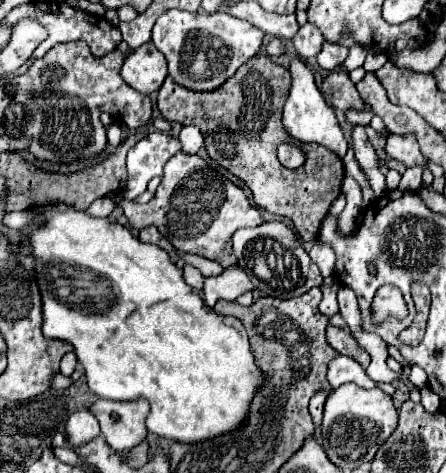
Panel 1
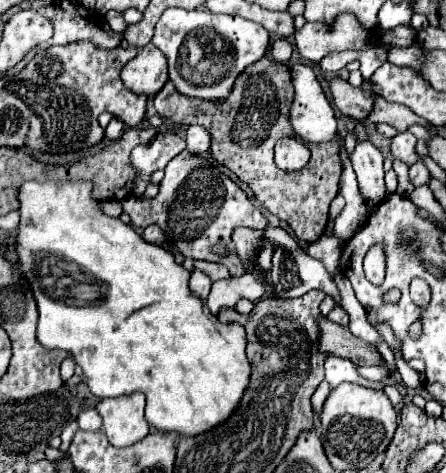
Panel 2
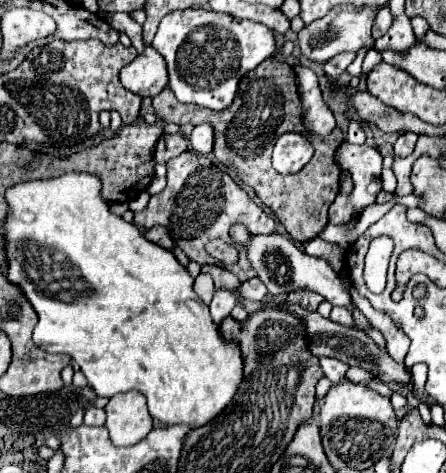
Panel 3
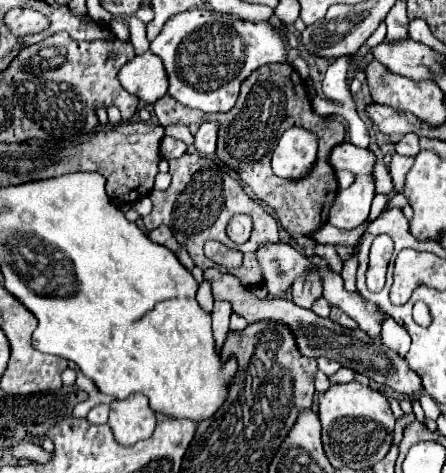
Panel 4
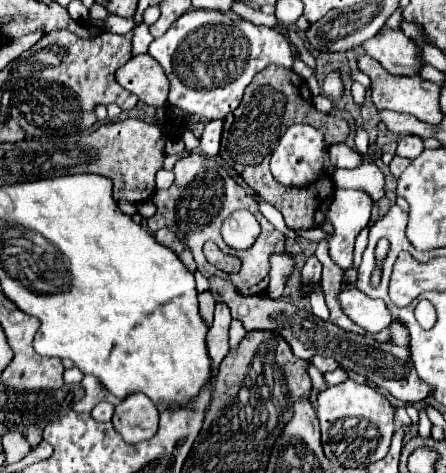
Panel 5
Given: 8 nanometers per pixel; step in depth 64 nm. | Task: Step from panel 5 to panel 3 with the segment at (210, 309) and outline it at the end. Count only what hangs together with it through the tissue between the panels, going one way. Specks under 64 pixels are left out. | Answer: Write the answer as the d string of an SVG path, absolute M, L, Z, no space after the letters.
M198 274L196 276L196 280L194 280L194 292L200 296L200 300L204 302L204 304L210 304L210 300L212 300L212 292L214 292L214 282L212 282L212 278L208 276L208 274Z

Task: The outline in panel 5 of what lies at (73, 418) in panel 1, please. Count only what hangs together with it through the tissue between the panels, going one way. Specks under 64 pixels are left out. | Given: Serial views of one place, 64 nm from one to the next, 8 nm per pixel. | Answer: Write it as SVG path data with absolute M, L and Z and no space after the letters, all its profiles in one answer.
M100 402L94 406L92 410L92 418L98 420L98 422L108 422L112 418L112 412L114 412L114 406L108 404L108 402Z

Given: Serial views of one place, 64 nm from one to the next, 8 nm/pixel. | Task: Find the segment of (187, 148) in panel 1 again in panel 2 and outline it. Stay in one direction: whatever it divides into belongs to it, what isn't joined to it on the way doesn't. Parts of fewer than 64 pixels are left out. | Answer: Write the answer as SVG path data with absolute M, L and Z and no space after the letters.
M188 126L186 150L192 152L192 154L202 154L202 152L210 150L210 136L202 126Z

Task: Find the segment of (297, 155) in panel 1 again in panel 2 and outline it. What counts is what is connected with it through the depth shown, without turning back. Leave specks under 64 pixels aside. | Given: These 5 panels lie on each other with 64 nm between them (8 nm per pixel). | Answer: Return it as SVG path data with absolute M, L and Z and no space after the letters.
M282 138L276 142L276 158L274 160L276 160L278 168L282 168L286 172L300 170L306 166L308 158L310 158L310 152L302 140Z

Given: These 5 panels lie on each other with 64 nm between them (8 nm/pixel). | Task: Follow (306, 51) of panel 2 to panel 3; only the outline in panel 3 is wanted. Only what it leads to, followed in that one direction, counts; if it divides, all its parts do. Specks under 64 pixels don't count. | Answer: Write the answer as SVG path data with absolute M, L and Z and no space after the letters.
M346 6L334 8L328 16L314 20L312 24L304 26L298 32L300 50L306 58L310 58L314 62L326 62L328 58L332 58L340 52L346 52L346 50L358 52L362 46L372 44L370 30L374 24L374 16L376 16L376 12L368 12L368 8L346 8Z

